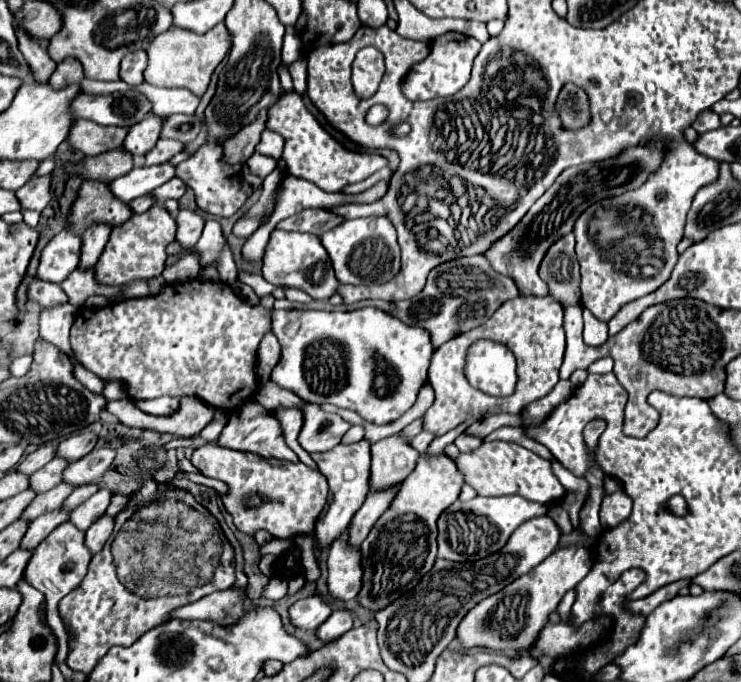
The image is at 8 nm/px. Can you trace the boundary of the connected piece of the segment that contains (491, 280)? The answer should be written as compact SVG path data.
M472 256L436 266L428 274L424 290L416 294L412 300L400 300L394 304L378 302L378 308L390 312L408 326L420 326L428 330L432 346L436 350L450 338L464 334L476 326L482 326L498 310L498 306L502 306L510 298L516 298L516 294L518 288L512 282L512 278L502 276L494 268L490 268L486 258Z

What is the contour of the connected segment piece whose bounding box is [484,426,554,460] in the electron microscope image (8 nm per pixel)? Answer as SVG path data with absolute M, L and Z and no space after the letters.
M504 426L504 428L498 428L498 430L494 430L492 434L488 434L484 440L486 440L486 442L490 442L490 440L504 440L504 442L516 442L516 444L520 442L524 448L532 450L534 454L538 454L538 456L542 456L542 458L548 458L548 460L554 460L552 452L550 452L546 446L542 446L542 444L530 440L530 438L524 434L522 428Z

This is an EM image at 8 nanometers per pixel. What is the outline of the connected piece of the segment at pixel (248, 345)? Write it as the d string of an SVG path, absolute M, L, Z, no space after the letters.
M196 278L190 282L166 284L154 296L112 302L110 306L102 306L102 310L86 310L86 306L78 308L70 330L70 344L82 366L104 380L122 382L132 400L198 396L198 400L218 410L234 412L258 390L254 362L260 338L272 330L270 322L272 310L262 304L248 304L230 284Z

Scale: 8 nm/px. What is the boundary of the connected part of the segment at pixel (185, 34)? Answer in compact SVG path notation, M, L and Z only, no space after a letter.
M224 22L208 30L206 34L194 34L190 30L182 30L178 26L172 26L166 30L166 34L160 34L154 38L146 50L148 54L148 68L144 72L144 80L154 86L164 88L186 88L198 96L202 96L210 84L212 72L216 66L224 60L232 46L232 38Z

